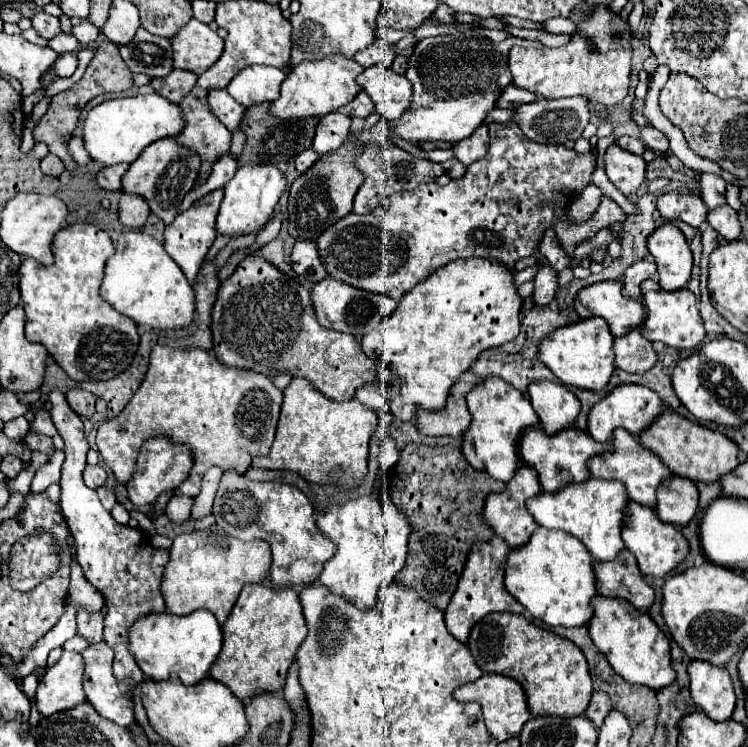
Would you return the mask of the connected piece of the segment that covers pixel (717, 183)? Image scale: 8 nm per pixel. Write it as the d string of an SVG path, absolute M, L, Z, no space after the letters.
M699 172L699 184L701 184L701 200L705 202L707 208L717 208L725 204L725 192L727 184L719 174L709 174L709 172Z

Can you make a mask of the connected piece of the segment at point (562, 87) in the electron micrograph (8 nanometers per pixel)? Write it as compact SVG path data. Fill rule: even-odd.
M595 4L591 16L583 18L575 24L575 32L569 36L569 42L561 48L521 48L513 46L509 52L509 68L513 74L513 82L521 88L533 90L543 98L565 98L583 94L589 100L597 100L601 104L619 104L629 90L631 82L631 42L633 34L629 22L611 10L609 4Z

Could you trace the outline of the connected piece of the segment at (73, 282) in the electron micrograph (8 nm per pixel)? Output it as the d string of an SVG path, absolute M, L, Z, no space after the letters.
M71 224L57 232L53 240L53 266L43 266L33 258L25 258L19 268L19 290L21 300L25 308L25 336L31 342L39 342L47 348L47 352L53 356L53 360L67 372L69 378L75 382L87 382L87 380L111 380L113 376L121 374L125 368L129 368L133 354L137 352L139 334L137 324L113 310L101 296L99 286L103 282L103 268L109 256L113 256L115 248L107 232L99 230L93 224Z

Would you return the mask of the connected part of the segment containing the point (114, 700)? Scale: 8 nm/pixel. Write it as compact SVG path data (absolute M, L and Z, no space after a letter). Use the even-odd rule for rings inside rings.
M103 640L89 644L83 652L85 658L85 694L103 718L109 718L121 726L137 724L133 716L133 702L127 692L121 690L113 676L113 648Z

